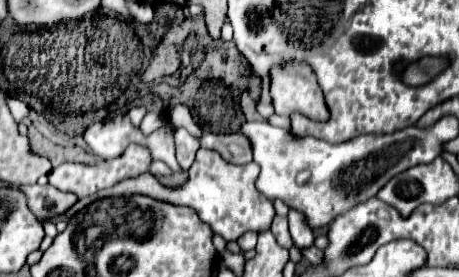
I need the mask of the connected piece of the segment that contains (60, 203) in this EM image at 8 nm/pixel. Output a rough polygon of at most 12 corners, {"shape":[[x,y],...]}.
{"shape":[[22,185],[40,223],[64,215],[76,195],[52,185]]}

